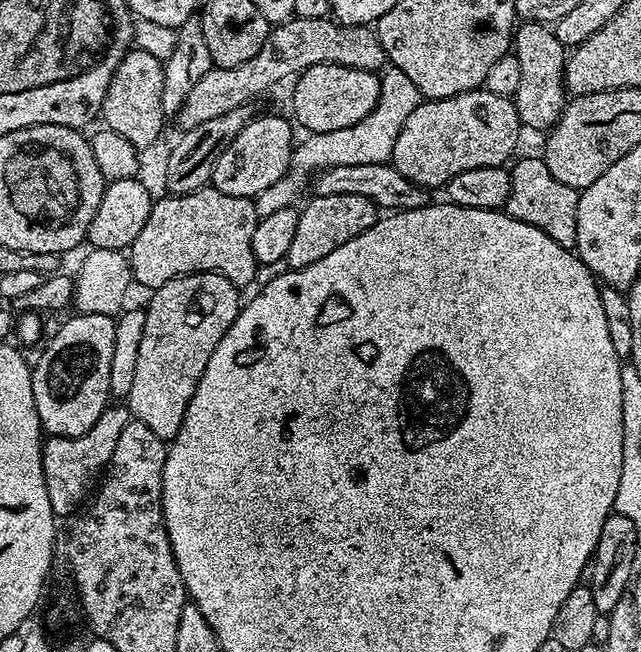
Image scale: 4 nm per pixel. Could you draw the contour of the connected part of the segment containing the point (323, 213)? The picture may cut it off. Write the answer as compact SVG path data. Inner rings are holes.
M362 194L313 195L311 199L305 208L299 209L298 231L294 233L286 261L287 267L292 270L310 266L318 262L318 258L326 258L330 250L338 250L338 246L350 242L350 238L358 238L358 234L370 230L378 219L375 202L362 198Z

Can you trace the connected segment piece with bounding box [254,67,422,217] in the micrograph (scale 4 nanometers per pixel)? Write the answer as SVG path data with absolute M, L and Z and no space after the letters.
M389 67L380 76L378 102L374 110L370 110L370 114L362 118L362 122L354 122L354 126L346 126L346 130L326 130L305 135L303 137L305 140L295 145L288 173L278 182L274 182L270 190L262 190L262 194L254 197L257 217L274 214L274 210L293 207L297 203L296 195L306 188L309 177L321 168L389 163L394 142L398 142L398 134L402 126L406 126L406 118L410 118L410 114L414 114L414 110L421 103L422 97L418 86L414 86L414 82L410 82L410 78L402 74L402 70Z

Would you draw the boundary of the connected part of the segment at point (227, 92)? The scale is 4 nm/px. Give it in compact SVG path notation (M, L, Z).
M332 18L285 20L269 31L266 42L262 42L262 50L258 50L254 58L242 62L242 66L214 66L202 74L202 78L194 82L194 90L190 90L184 105L174 113L174 120L180 130L202 126L202 122L210 122L210 118L219 118L221 114L230 114L230 110L251 105L251 100L258 99L263 92L282 83L287 76L295 78L310 66L319 64L337 64L354 70L379 73L385 67L386 57L375 31L363 24L341 24Z

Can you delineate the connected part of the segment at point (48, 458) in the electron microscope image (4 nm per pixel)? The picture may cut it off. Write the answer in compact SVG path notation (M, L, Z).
M116 402L105 408L98 422L94 422L94 426L86 430L86 434L75 438L48 436L43 441L40 453L42 470L46 478L46 494L50 494L50 506L56 517L64 518L68 515L71 517L77 511L75 508L89 499L90 493L97 487L97 477L107 468L114 454L114 446L118 446L118 438L131 420L133 420L132 412L127 403Z

